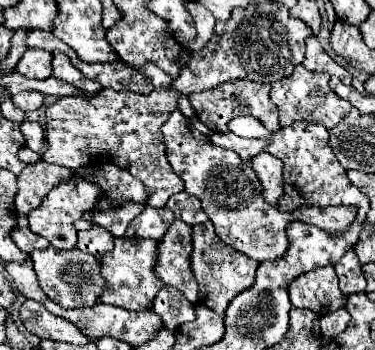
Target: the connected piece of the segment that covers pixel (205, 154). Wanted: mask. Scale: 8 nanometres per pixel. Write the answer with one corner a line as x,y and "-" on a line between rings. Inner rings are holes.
179,109
171,113
161,131
167,145
167,159
173,171
185,181
185,191
201,201
203,211
215,225
217,237
225,245
237,249
239,253
259,263
277,261
285,255
289,247
287,225
291,221
301,221
315,225
319,229
327,229
331,233
341,233
347,227
347,223
355,219
353,209
325,209
301,205
293,213
283,213
277,207
269,205
261,197
261,185
251,165
245,163
235,151
217,147
209,139
205,139
205,135
199,133
193,127
193,123
187,117
183,117
183,113
179,113

